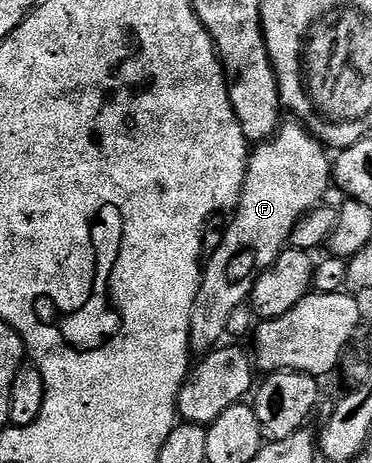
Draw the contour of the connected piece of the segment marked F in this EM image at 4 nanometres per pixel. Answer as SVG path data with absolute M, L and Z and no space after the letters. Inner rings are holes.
M280 124L275 136L254 146L247 163L243 194L233 210L235 218L228 223L227 229L225 225L217 251L206 258L202 266L197 299L193 303L193 315L189 315L192 354L206 355L222 342L219 340L227 337L229 315L233 315L233 311L237 311L237 307L241 307L250 298L260 275L288 248L296 223L322 202L327 187L332 184L333 161L330 156L327 158L328 150L323 142L318 141L302 124L290 124Z

